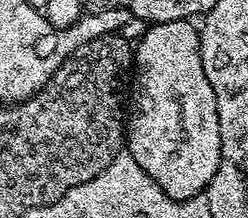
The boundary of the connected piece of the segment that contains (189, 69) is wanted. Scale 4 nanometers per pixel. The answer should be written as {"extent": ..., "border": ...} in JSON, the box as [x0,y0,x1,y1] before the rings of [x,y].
{"extent":[126,20,222,202],"border":[[[188,20],[179,22],[157,22],[149,25],[148,30],[141,40],[140,46],[134,50],[134,75],[136,74],[136,115],[131,115],[130,121],[126,126],[126,150],[132,155],[132,159],[138,164],[138,168],[142,168],[142,172],[146,172],[146,176],[150,176],[150,180],[154,180],[154,184],[158,184],[158,188],[162,188],[162,192],[166,192],[166,196],[170,196],[176,202],[186,202],[196,200],[207,191],[208,185],[214,180],[214,176],[218,172],[218,164],[220,163],[220,149],[222,148],[222,140],[220,139],[220,125],[218,124],[218,104],[214,96],[214,88],[210,84],[210,80],[204,71],[202,56],[200,55],[200,30],[192,27],[193,23]]]}

